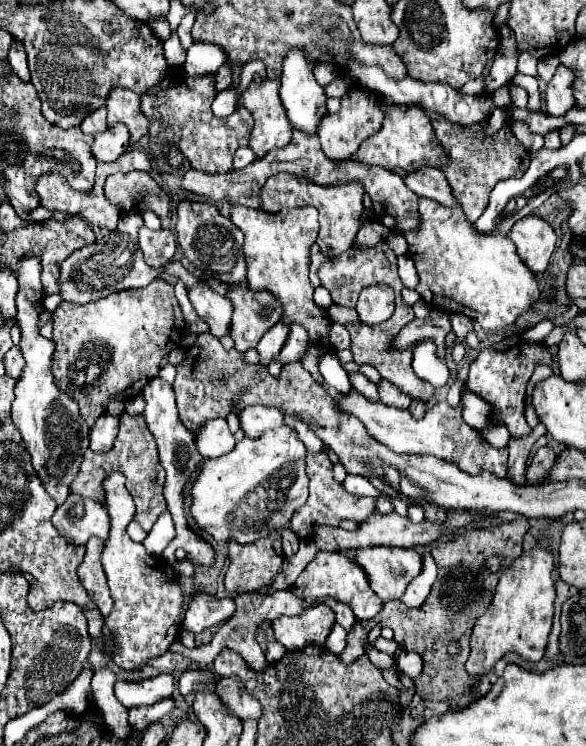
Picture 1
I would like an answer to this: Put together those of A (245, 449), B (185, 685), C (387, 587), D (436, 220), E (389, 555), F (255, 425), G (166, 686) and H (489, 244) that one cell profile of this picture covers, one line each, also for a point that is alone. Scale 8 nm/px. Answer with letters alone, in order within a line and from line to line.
A
B
C E
D H
F
G

